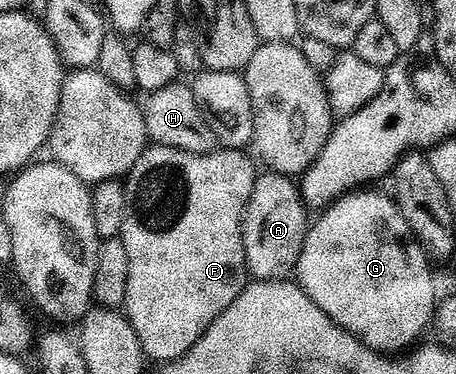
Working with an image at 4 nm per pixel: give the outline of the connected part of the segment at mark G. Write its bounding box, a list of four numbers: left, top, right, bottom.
[295,190,439,354]

